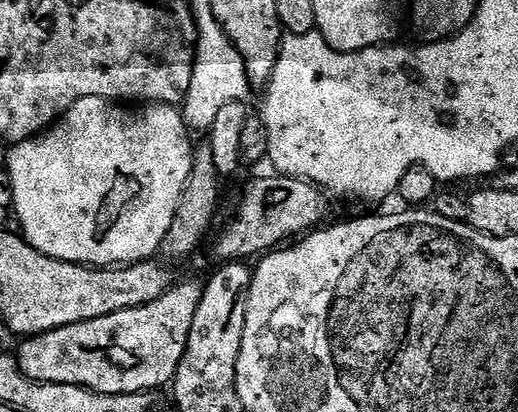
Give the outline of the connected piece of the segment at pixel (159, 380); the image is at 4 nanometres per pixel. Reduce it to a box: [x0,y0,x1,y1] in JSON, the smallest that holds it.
[18,280,203,396]

